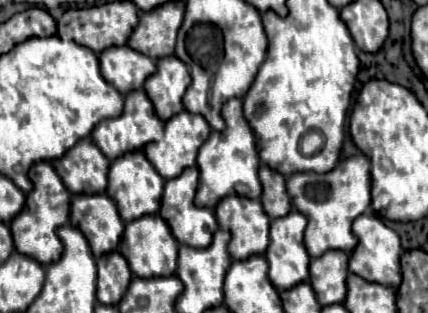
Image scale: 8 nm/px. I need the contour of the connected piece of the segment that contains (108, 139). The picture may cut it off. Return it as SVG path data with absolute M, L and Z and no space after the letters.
M139 89L139 91L127 93L123 113L119 117L105 119L105 121L97 123L91 137L93 137L95 145L105 153L105 157L109 157L113 161L113 159L117 159L117 157L121 157L121 155L125 155L129 151L143 149L151 141L161 141L163 129L165 129L165 123L157 117L157 113L153 109L153 103L149 101L147 93L143 89Z

